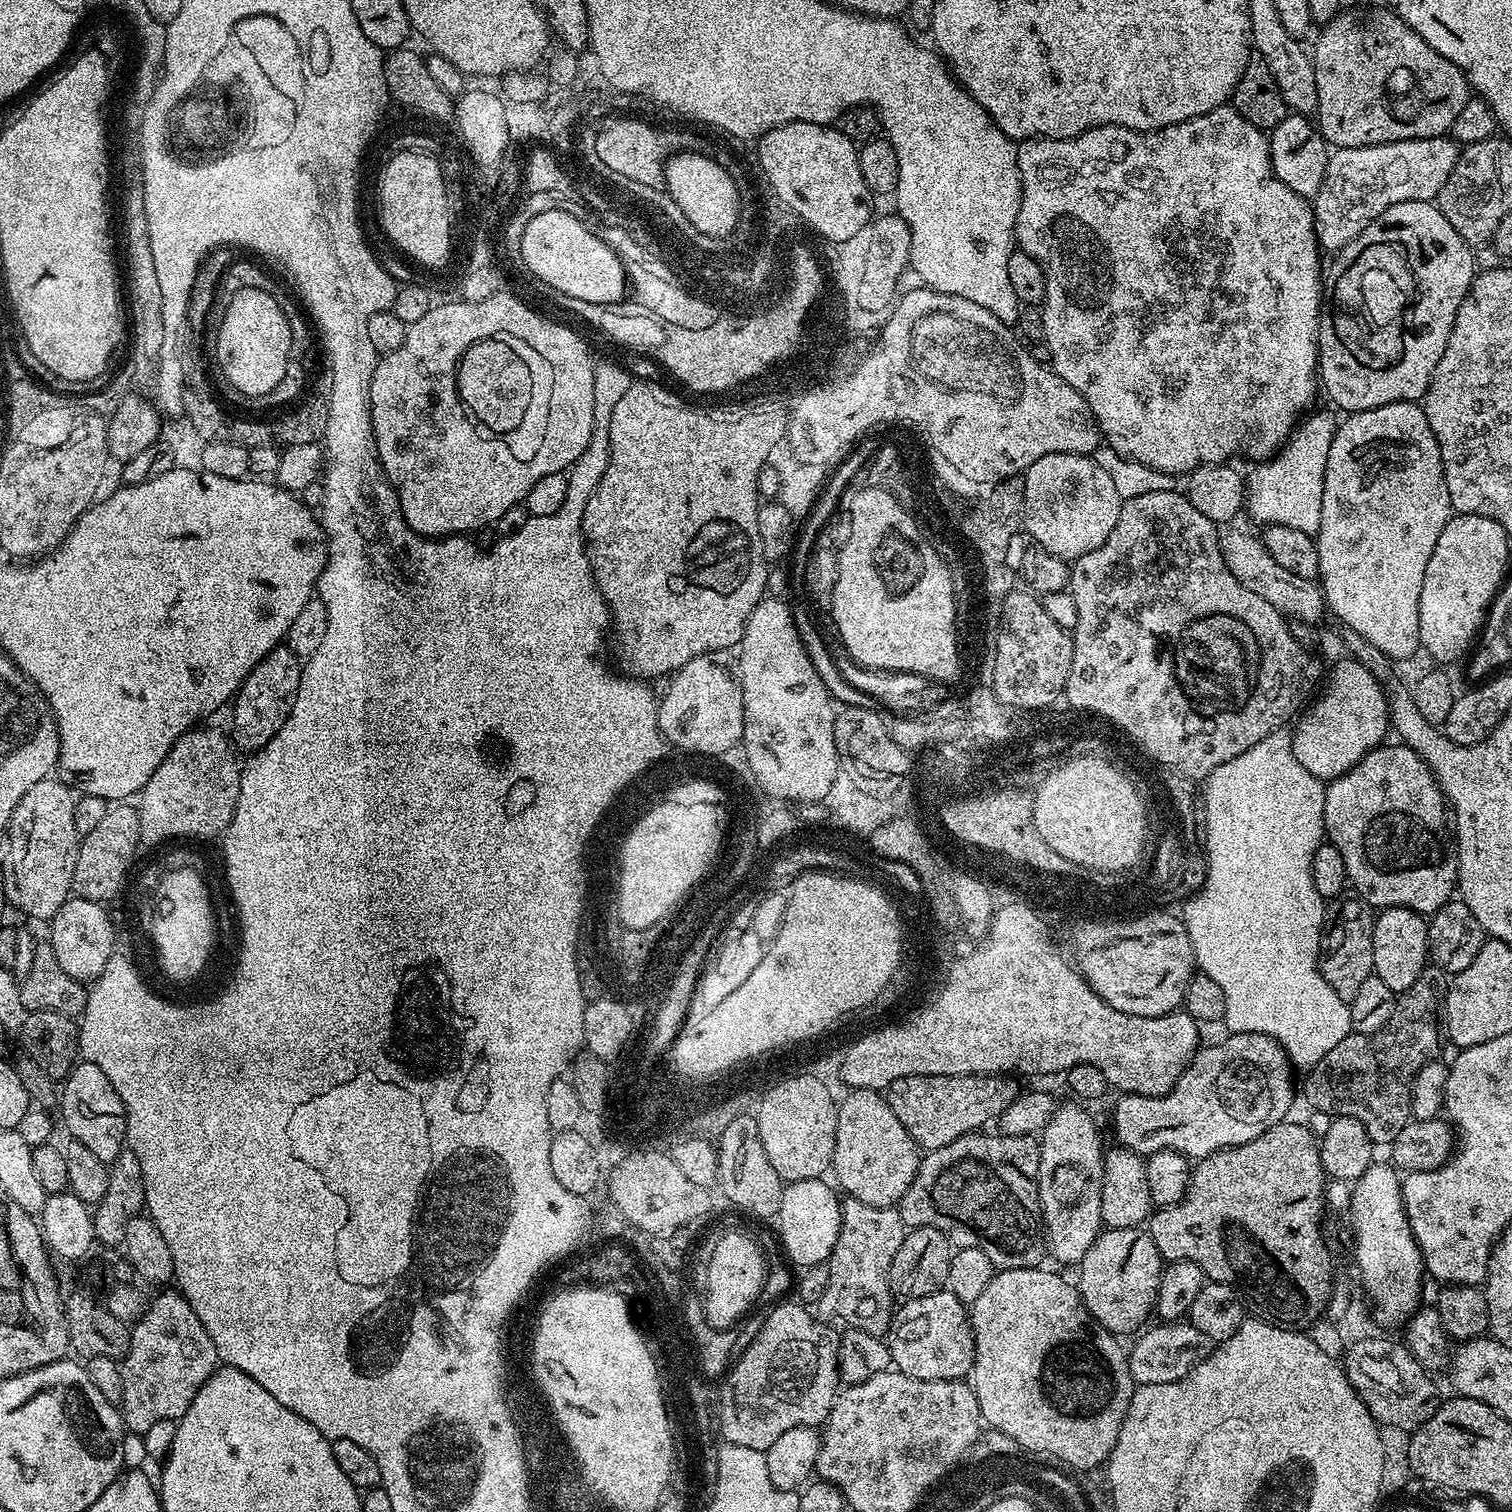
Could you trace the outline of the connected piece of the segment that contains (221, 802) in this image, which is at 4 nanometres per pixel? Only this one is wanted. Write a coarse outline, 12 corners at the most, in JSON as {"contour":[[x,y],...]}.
{"contour":[[225,733],[174,742],[144,799],[144,836],[216,832],[242,764]]}

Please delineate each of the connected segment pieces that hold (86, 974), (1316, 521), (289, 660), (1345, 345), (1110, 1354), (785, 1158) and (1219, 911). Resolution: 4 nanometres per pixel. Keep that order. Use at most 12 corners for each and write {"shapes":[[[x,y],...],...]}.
{"shapes":[[[69,898],[52,915],[54,958],[96,980],[117,925],[95,900]],[[1314,413],[1247,473],[1260,526],[1315,537],[1337,413]],[[281,644],[231,701],[230,740],[257,752],[290,718],[301,659]],[[1435,203],[1390,206],[1322,284],[1341,413],[1423,401],[1478,271]],[[1044,1266],[970,1305],[970,1387],[1025,1453],[1096,1468],[1137,1385]],[[813,1079],[768,1096],[756,1125],[789,1184],[831,1169],[837,1097]],[[1287,731],[1203,781],[1183,901],[1229,1033],[1311,1070],[1352,1030],[1320,975],[1322,781]]]}

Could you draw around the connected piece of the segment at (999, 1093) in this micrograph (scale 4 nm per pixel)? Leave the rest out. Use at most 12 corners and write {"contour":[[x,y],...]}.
{"contour":[[1008,1074],[903,1076],[890,1110],[921,1150],[992,1124]]}

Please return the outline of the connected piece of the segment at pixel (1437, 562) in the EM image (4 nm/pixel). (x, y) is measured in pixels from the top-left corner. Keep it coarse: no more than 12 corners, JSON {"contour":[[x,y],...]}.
{"contour":[[1478,514],[1438,534],[1420,647],[1448,664],[1479,637],[1510,534]]}

